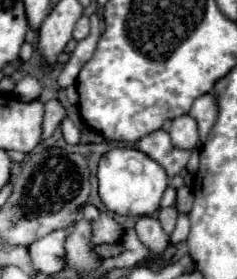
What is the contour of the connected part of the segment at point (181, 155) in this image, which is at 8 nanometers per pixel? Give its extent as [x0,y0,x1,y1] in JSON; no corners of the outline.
[135,129,191,177]

